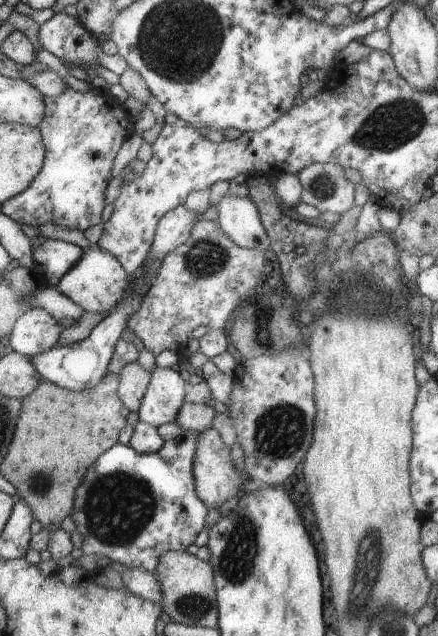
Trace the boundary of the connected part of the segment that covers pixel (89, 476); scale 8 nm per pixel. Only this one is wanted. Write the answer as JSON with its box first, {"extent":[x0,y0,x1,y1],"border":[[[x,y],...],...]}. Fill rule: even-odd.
{"extent":[69,431,208,574],"border":[[[183,431],[183,435],[164,441],[157,452],[149,454],[135,452],[117,441],[91,463],[75,489],[72,513],[69,515],[75,530],[83,538],[80,549],[84,554],[107,557],[118,568],[134,568],[154,574],[161,555],[172,550],[186,552],[203,529],[208,511],[194,491],[192,464],[197,435],[199,433],[195,431]]]}

